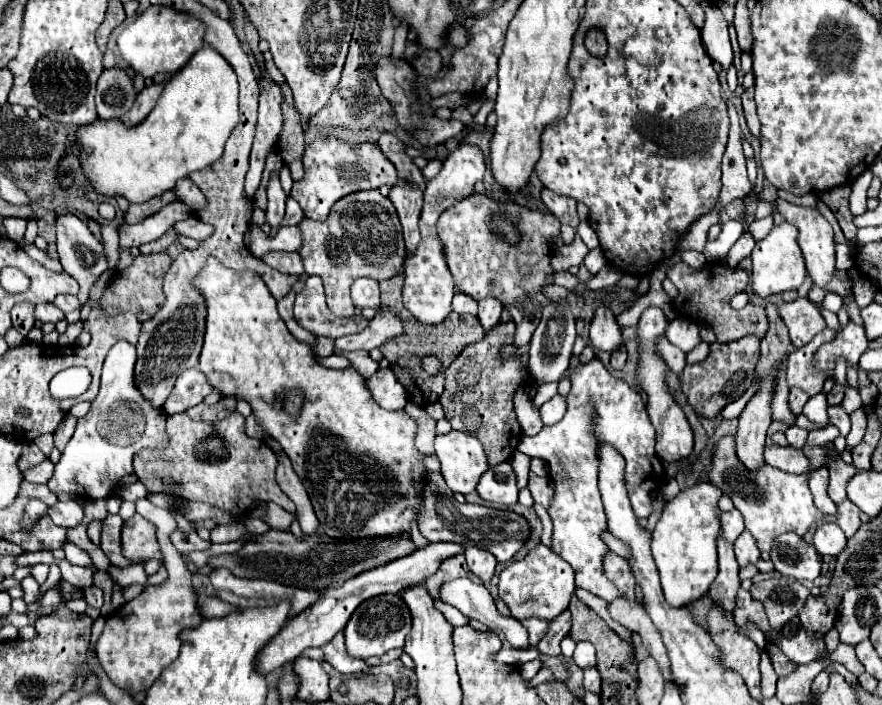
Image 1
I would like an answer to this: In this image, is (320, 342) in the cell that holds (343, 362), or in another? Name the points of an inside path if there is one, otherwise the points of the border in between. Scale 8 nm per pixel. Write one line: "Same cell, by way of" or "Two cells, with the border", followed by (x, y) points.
Two cells, with the border (316, 356), (319, 356), (320, 358), (327, 358), (331, 355), (334, 355), (335, 353)

